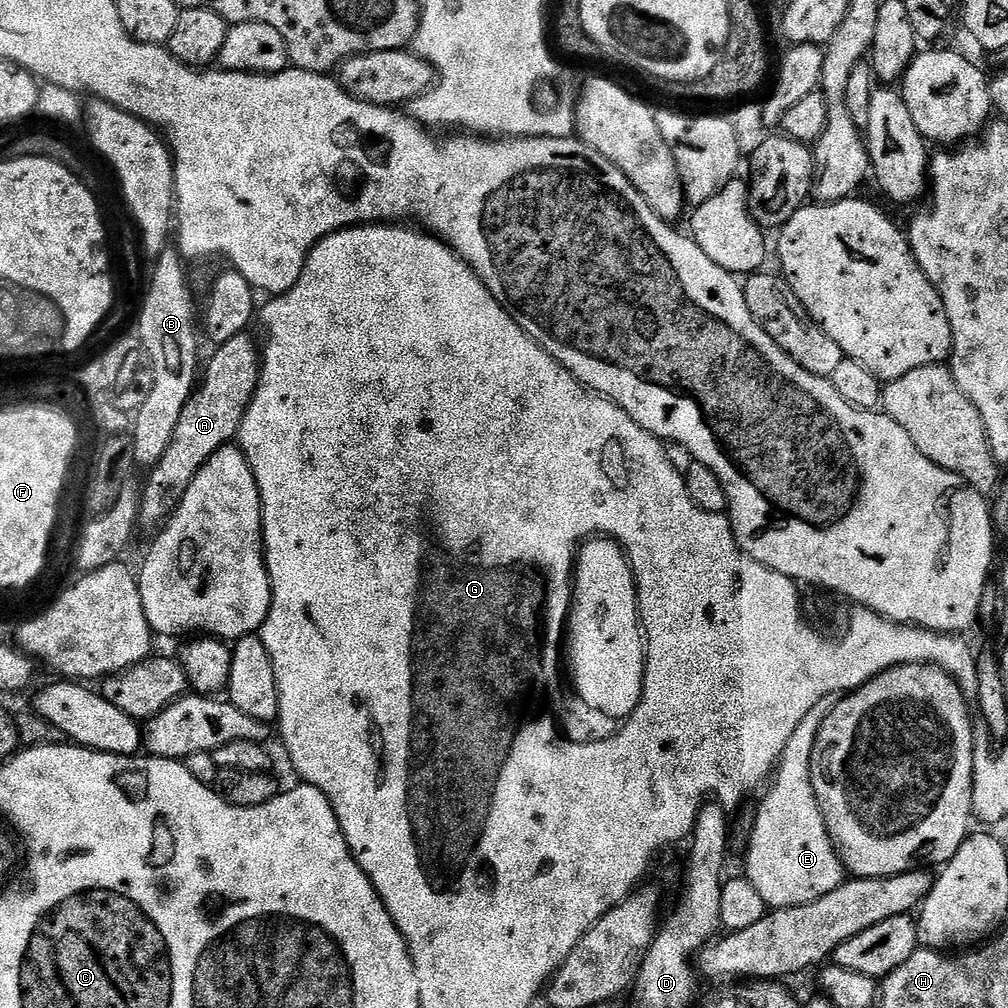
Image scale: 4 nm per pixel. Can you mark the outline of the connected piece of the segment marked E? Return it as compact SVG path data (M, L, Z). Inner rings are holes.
M824 696L790 734L786 750L774 769L772 789L764 796L756 812L756 825L748 840L748 872L746 878L762 894L769 909L793 908L830 894L846 879L846 869L840 853L832 843L818 798L812 785L812 755L814 742L822 722L832 713L833 697Z

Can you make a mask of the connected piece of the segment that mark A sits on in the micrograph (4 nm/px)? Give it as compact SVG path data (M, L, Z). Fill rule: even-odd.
M245 334L230 338L230 342L219 345L216 353L208 360L208 369L203 369L202 379L182 410L174 438L166 446L166 454L151 465L144 493L138 496L140 515L138 524L141 529L159 529L175 512L180 500L186 494L190 482L202 470L202 466L219 449L231 445L237 439L242 418L256 393L256 383L260 380L261 353L258 344Z

